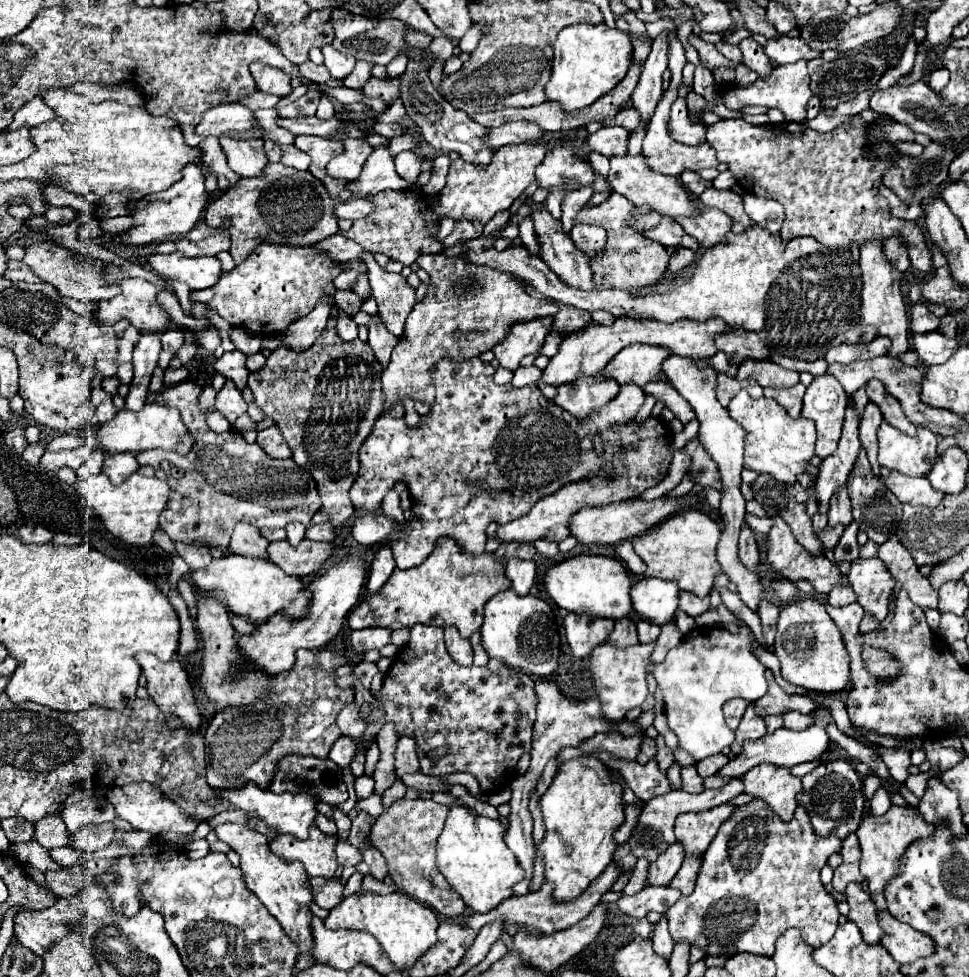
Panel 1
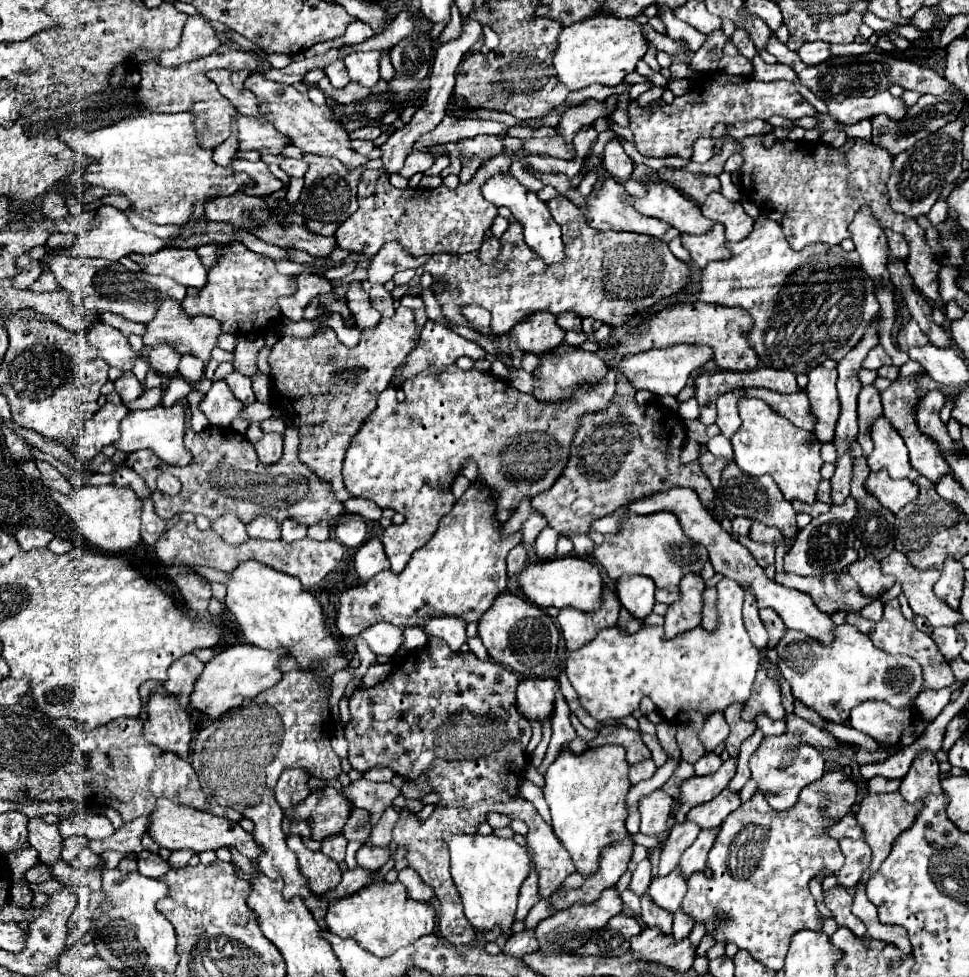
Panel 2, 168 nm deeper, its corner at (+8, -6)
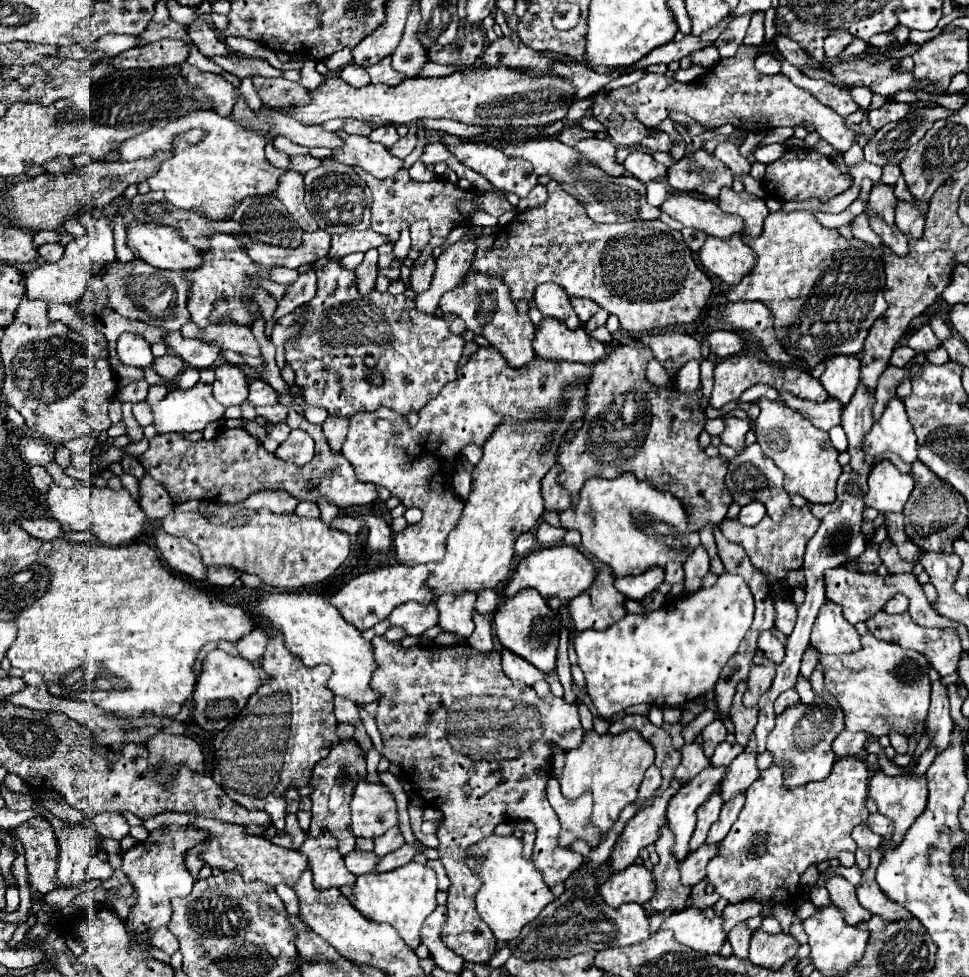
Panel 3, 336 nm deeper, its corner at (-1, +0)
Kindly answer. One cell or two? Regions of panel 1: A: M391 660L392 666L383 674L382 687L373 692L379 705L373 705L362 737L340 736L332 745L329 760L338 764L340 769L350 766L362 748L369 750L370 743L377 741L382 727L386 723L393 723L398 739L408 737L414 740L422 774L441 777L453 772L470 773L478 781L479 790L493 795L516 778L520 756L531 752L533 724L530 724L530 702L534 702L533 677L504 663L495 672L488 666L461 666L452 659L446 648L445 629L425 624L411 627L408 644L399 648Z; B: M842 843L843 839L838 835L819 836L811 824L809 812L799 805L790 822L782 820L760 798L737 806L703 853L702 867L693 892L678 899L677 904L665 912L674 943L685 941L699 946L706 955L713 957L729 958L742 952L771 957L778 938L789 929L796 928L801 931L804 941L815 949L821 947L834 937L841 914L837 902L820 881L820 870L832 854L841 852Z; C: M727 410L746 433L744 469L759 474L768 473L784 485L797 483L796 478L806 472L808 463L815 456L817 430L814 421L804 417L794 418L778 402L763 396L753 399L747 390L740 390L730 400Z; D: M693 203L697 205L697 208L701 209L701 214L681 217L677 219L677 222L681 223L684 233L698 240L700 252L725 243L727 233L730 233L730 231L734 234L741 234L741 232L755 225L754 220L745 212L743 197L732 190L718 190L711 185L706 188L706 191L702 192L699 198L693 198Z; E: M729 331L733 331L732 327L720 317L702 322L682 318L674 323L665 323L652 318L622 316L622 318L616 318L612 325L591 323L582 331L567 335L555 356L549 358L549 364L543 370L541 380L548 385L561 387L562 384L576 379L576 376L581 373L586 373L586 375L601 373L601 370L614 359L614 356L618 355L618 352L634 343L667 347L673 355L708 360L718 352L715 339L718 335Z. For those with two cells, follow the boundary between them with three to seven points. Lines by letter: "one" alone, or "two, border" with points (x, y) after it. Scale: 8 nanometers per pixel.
A: one
B: one
C: one
D: two, border (698, 198), (707, 207), (721, 209), (732, 221), (731, 230)
E: one

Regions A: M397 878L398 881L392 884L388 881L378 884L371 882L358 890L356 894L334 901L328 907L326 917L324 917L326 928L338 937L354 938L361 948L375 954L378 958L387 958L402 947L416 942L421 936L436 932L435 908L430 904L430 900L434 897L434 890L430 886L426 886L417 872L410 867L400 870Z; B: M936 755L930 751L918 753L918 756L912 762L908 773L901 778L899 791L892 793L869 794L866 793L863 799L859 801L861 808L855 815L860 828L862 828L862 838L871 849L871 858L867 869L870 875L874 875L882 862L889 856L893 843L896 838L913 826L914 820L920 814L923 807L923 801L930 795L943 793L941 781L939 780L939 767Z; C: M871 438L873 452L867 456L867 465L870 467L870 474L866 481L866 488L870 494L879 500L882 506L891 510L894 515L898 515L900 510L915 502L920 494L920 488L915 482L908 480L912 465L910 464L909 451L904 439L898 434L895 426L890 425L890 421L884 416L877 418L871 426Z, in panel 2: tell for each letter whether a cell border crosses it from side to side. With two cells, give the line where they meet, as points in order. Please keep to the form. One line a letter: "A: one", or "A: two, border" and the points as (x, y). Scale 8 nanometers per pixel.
A: two, border (398, 881), (404, 886), (406, 893), (410, 897), (429, 903)
B: two, border (899, 791), (907, 801), (922, 801)
C: two, border (870, 471), (877, 471), (883, 468), (895, 479), (907, 479)

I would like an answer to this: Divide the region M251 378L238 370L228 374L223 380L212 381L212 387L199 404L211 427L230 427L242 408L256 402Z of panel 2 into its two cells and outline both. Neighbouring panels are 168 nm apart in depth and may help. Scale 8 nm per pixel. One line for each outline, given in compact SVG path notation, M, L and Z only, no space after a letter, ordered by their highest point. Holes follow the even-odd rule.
M238 370L228 374L224 381L227 382L227 386L230 387L234 397L238 398L245 406L257 401L252 389L251 378L247 378Z
M224 379L212 381L212 387L199 404L200 411L206 415L210 426L221 428L230 427L244 406L244 403L234 397Z

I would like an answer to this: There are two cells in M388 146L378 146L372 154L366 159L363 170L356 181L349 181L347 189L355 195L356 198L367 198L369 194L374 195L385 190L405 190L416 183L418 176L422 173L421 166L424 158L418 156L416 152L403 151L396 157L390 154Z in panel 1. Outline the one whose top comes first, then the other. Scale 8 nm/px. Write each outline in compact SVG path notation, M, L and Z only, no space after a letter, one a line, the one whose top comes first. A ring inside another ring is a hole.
M378 146L366 159L363 170L356 181L349 181L347 189L356 198L367 198L369 194L374 195L385 190L405 190L411 187L403 180L395 167L395 157L390 154L388 146Z
M403 151L395 157L395 167L398 175L408 184L414 185L418 176L422 173L421 166L424 158L416 152Z

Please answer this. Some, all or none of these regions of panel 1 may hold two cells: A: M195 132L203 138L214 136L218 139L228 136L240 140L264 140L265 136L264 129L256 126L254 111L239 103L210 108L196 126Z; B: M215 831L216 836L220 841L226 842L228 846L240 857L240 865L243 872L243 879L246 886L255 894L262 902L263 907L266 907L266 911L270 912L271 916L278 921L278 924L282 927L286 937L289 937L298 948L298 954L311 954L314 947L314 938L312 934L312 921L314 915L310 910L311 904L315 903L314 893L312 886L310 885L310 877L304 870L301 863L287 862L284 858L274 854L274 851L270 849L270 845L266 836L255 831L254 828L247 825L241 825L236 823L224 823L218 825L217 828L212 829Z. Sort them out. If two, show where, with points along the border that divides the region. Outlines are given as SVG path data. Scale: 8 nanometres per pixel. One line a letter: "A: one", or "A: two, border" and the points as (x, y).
A: one
B: one

